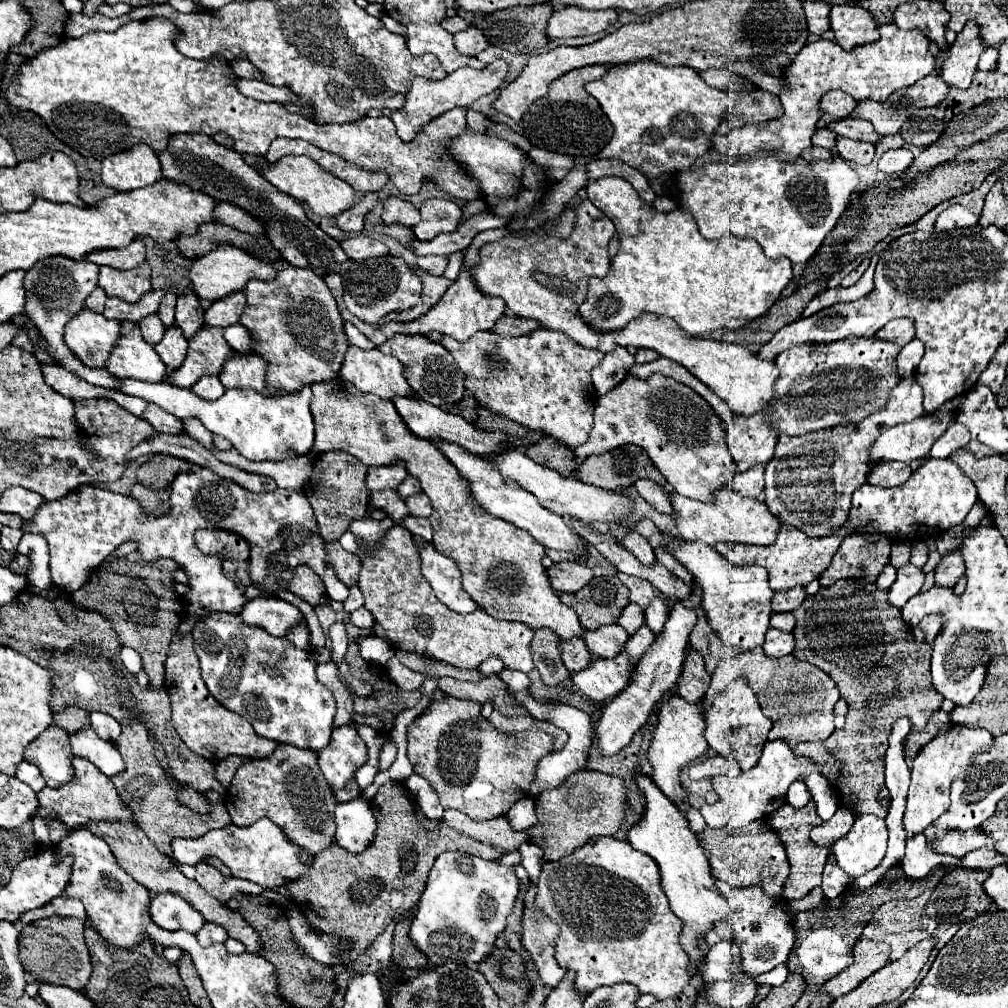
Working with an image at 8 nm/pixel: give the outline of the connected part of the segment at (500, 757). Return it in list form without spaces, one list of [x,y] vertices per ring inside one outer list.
[[[444,697],[442,701],[434,701],[410,727],[408,727],[408,759],[410,763],[414,765],[414,771],[418,775],[422,775],[426,781],[430,781],[430,785],[438,791],[440,795],[440,801],[442,801],[442,807],[444,809],[458,809],[462,813],[466,813],[468,817],[472,817],[474,821],[486,821],[486,819],[492,819],[492,817],[500,817],[500,815],[506,815],[510,811],[510,807],[528,797],[528,791],[530,791],[530,783],[534,779],[534,773],[536,773],[536,761],[548,753],[554,751],[554,737],[540,731],[540,729],[534,729],[534,731],[524,731],[524,739],[518,739],[516,735],[504,735],[500,733],[496,727],[490,725],[488,719],[482,717],[482,705],[480,703],[474,703],[474,701],[462,701],[462,699],[456,699],[456,697]]]

